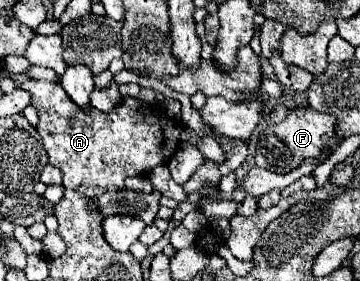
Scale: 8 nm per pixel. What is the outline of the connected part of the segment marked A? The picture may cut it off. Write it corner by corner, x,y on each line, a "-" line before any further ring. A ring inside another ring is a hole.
28,79
16,83
16,89
26,89
32,97
32,107
40,115
38,133
48,153
48,163
64,173
64,187
80,191
86,197
118,191
130,175
148,175
156,165
172,159
180,145
182,125
172,123
162,111
152,115
152,109
134,97
126,97
110,113
98,109
80,109
58,83

